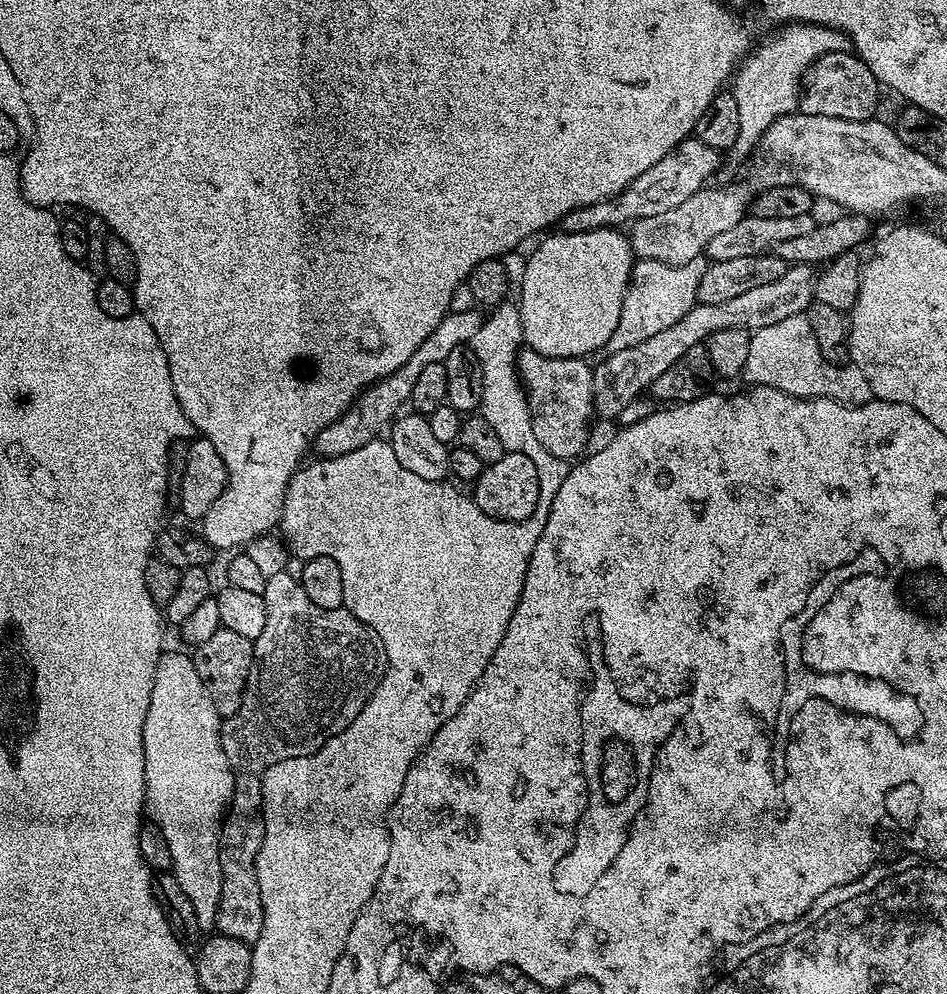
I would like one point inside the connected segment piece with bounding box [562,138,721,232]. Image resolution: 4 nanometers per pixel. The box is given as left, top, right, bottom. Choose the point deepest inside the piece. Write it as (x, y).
(687, 168)

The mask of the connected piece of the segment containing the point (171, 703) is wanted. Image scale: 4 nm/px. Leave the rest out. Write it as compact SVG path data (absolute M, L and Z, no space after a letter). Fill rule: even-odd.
M165 651L154 670L154 690L150 690L150 706L146 710L146 722L142 726L142 750L144 751L144 811L147 819L162 830L170 846L172 876L178 878L186 898L194 906L201 929L215 925L218 914L218 898L222 892L222 866L220 865L220 829L228 805L232 803L234 774L222 750L220 725L222 718L194 670L194 662L187 651Z

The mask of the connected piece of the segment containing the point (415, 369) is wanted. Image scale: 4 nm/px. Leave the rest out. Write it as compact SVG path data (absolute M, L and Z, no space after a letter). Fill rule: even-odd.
M479 311L470 312L449 312L434 326L434 334L414 350L414 354L401 368L382 378L377 384L371 384L357 396L356 401L338 417L330 426L326 426L316 435L314 441L314 452L317 457L327 458L329 456L341 456L350 454L350 450L358 450L358 446L366 446L366 442L377 439L380 432L389 427L397 419L400 407L407 405L412 398L414 382L418 374L431 364L443 364L446 358L450 358L450 350L458 350L471 345L474 334L478 334L482 321Z

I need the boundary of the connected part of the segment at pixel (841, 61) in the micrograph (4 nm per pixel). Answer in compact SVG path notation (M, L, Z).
M831 52L825 56L819 56L808 69L804 71L804 76L800 80L800 102L799 111L815 116L825 116L826 118L846 118L847 120L870 120L876 115L876 107L882 95L882 85L880 81L870 74L870 66L862 62L860 57L847 52Z

